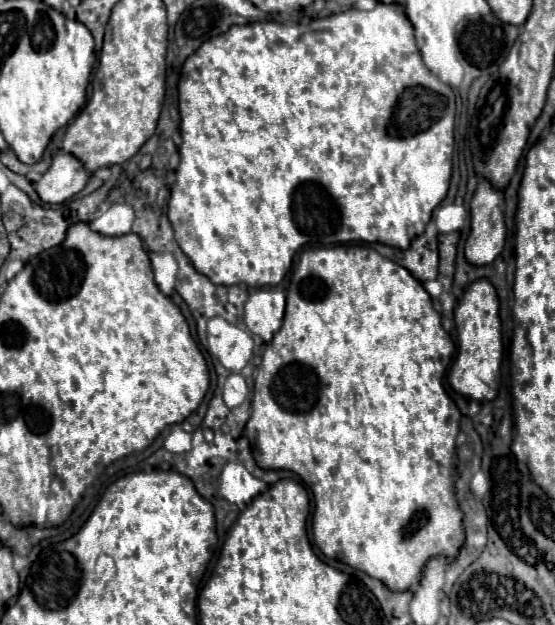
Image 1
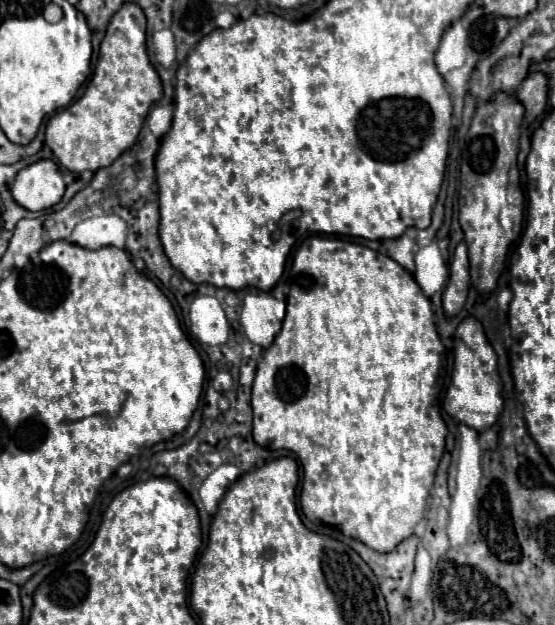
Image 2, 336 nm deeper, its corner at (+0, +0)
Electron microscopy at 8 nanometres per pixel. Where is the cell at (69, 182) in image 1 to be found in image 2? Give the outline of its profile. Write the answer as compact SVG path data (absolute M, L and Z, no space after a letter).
M38 160L22 168L10 188L16 204L22 204L26 210L46 210L60 202L64 196L64 180L56 162Z

